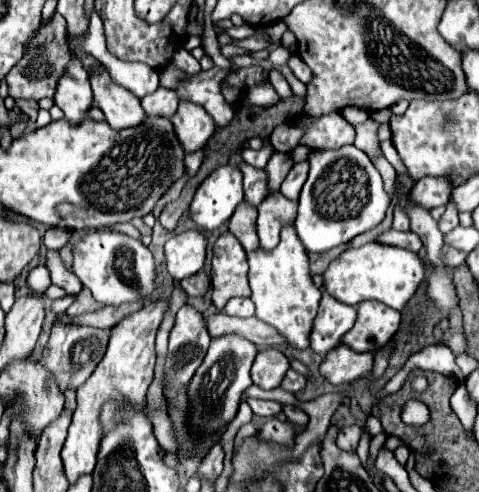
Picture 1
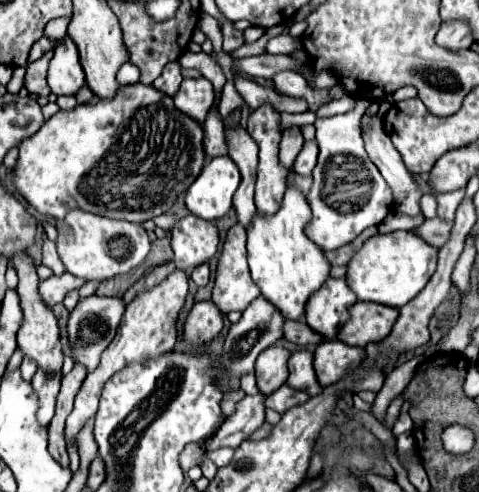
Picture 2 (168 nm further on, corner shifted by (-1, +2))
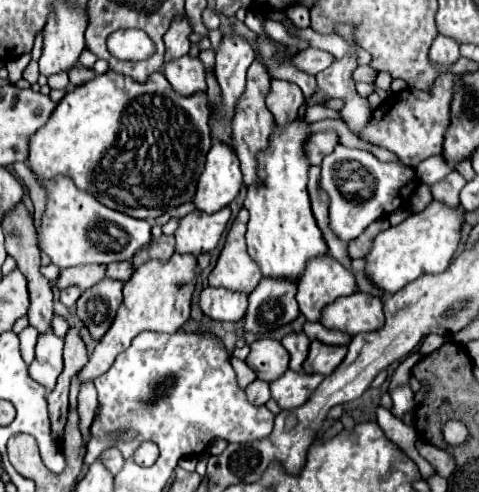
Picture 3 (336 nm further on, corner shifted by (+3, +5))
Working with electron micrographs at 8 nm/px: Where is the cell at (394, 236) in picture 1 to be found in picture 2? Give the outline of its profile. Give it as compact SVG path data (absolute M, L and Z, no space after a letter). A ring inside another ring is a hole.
M432 218L432 220L424 220L424 224L420 224L414 232L416 236L422 236L424 242L428 242L434 248L440 248L450 234L452 222L444 222L440 218Z

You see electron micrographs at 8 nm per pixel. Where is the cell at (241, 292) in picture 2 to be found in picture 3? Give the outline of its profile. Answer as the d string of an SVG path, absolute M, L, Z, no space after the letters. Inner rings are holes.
M240 209L238 217L234 219L226 235L226 243L218 257L218 263L208 277L212 287L228 287L232 291L252 293L254 287L260 283L262 279L260 267L256 267L256 263L246 253L246 241L244 241L246 223L248 223L248 211Z

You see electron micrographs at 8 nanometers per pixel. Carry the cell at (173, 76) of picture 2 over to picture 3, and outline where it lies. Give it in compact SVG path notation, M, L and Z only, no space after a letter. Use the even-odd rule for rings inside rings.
M184 13L180 19L172 19L172 27L164 35L166 43L166 61L168 59L178 59L190 51L190 35L192 35L192 21Z

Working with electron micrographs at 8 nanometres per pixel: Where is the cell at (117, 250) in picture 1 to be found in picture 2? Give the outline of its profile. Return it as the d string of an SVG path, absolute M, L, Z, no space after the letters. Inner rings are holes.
M70 210L64 220L56 222L56 228L58 228L56 246L58 246L58 254L66 270L84 280L110 280L120 274L126 274L134 270L136 266L140 266L150 252L150 240L146 236L146 230L140 224L132 224L124 220L110 220L110 218L102 218L84 210Z

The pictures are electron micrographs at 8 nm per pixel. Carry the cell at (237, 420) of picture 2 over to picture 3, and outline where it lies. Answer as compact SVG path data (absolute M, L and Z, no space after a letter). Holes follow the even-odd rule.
M256 379L246 387L246 395L252 405L264 405L270 399L270 387L268 387L268 383Z

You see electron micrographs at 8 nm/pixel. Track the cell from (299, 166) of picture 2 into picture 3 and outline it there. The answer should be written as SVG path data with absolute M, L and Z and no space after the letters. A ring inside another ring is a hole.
M332 129L318 131L306 141L306 155L312 165L320 165L324 155L330 155L338 143L338 133Z

